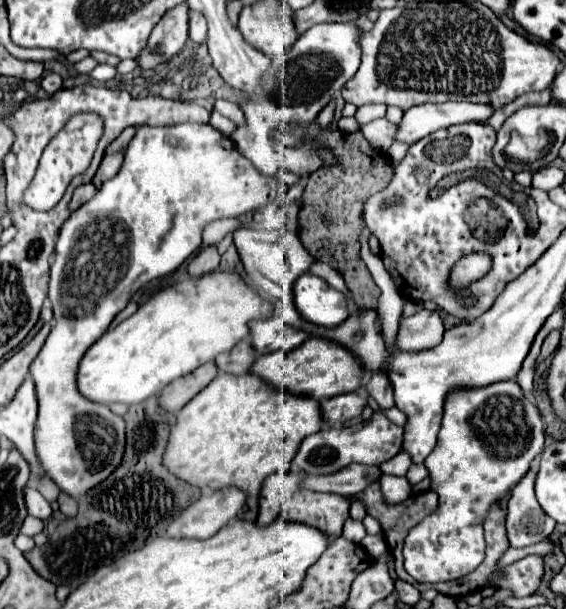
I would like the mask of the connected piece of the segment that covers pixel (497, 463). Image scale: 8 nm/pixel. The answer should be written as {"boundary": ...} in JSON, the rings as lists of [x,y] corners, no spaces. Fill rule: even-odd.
{"boundary":[[[497,382],[479,390],[453,392],[445,402],[443,424],[433,452],[425,458],[429,470],[431,490],[439,496],[439,506],[433,514],[413,526],[405,538],[405,570],[417,580],[427,584],[457,580],[473,572],[483,562],[483,522],[489,508],[507,498],[507,494],[523,480],[531,462],[541,454],[545,440],[545,426],[539,408],[525,398],[517,382]]]}

